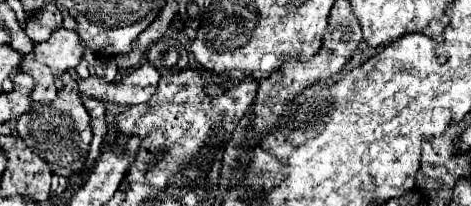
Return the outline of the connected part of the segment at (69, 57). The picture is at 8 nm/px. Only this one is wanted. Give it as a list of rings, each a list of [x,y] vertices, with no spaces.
[[[68,29],[54,31],[48,41],[34,47],[34,57],[48,65],[56,81],[60,83],[60,75],[68,69],[74,69],[82,59],[82,45],[78,41],[78,33]]]

